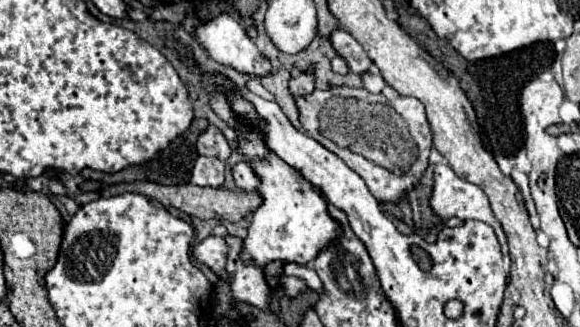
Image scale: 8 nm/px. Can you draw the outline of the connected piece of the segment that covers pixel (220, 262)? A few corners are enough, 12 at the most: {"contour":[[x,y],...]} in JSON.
{"contour":[[206,237],[194,257],[226,277],[228,245],[224,237]]}

